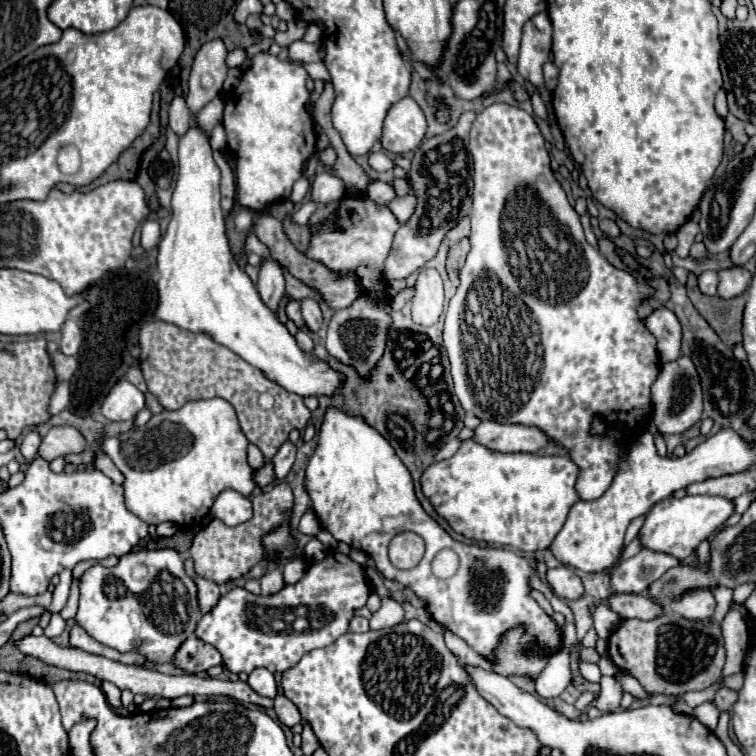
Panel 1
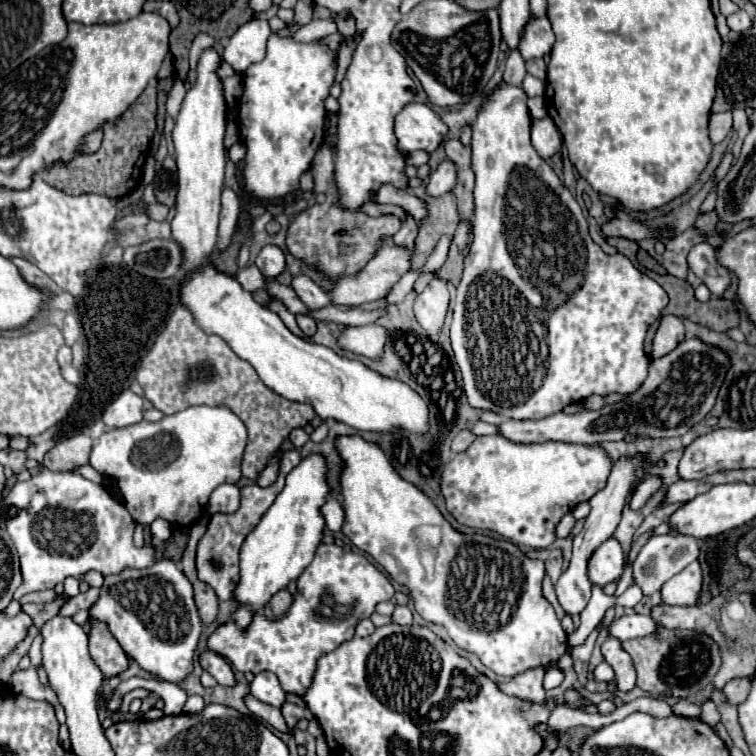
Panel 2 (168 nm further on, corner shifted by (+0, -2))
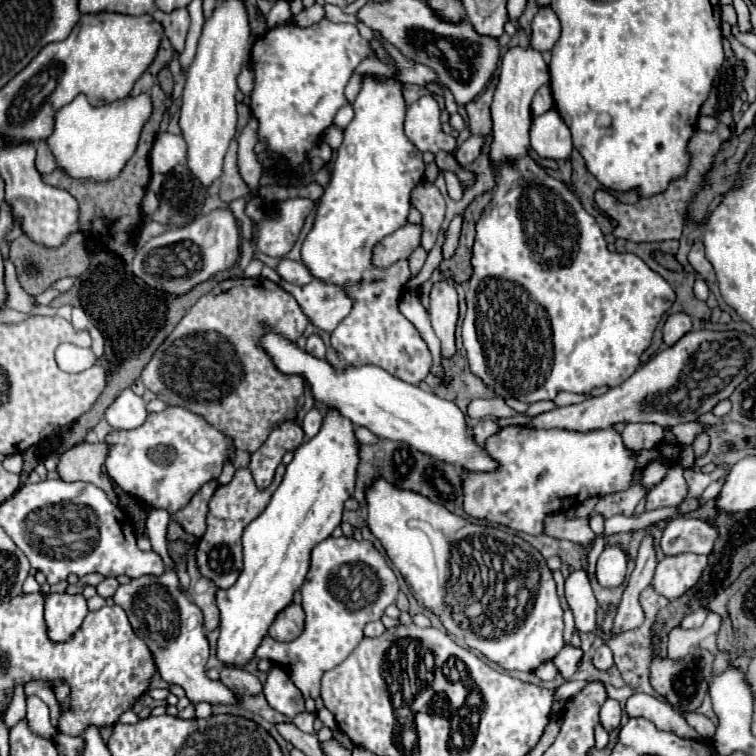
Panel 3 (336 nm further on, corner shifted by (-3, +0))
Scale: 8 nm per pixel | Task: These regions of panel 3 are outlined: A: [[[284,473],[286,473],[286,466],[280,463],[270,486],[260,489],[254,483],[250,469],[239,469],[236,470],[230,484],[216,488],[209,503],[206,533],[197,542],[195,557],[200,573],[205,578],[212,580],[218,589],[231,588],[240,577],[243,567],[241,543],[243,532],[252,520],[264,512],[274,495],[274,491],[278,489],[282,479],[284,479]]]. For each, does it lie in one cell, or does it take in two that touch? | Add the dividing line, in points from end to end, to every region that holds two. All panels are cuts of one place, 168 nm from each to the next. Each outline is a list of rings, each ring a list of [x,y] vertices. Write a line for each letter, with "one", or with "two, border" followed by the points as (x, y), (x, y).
A: one

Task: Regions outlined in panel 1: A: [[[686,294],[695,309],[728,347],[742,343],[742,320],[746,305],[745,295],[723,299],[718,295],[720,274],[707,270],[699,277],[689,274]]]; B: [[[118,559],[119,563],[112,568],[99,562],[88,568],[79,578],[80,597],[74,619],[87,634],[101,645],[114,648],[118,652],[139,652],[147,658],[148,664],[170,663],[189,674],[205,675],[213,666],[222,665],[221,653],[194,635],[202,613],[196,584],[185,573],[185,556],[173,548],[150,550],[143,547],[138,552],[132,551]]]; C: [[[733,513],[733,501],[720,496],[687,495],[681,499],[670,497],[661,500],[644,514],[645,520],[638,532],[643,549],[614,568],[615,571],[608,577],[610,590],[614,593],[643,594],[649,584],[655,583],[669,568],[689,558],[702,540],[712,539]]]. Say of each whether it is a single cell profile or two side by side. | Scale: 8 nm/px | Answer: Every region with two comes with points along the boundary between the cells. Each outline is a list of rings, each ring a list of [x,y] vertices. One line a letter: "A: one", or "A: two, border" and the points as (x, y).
A: two, border (698, 277), (697, 285), (702, 293), (717, 295)
B: two, border (193, 635), (189, 635), (178, 646), (170, 659), (170, 663)
C: two, border (643, 549), (649, 548), (653, 551), (666, 552), (680, 560)

